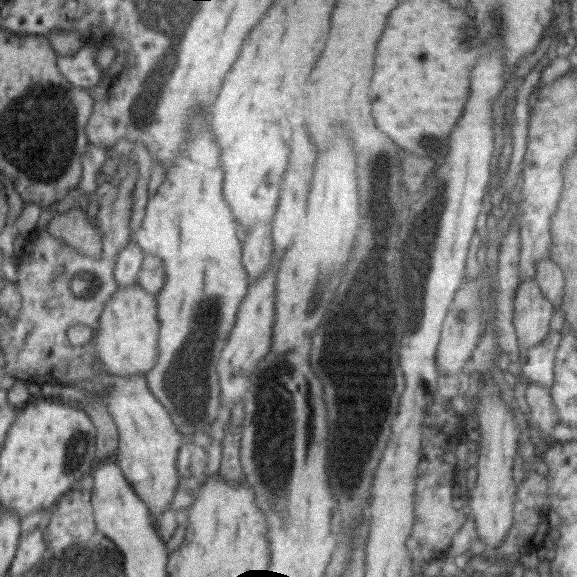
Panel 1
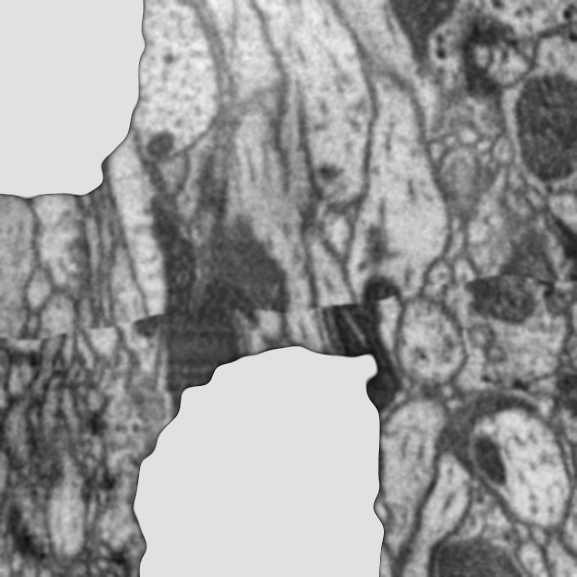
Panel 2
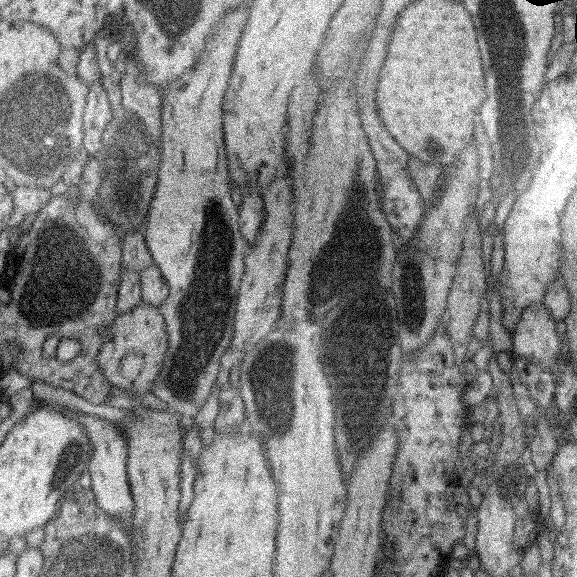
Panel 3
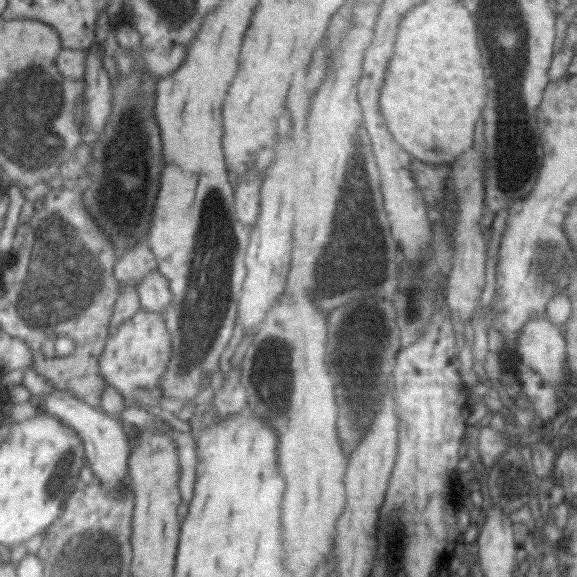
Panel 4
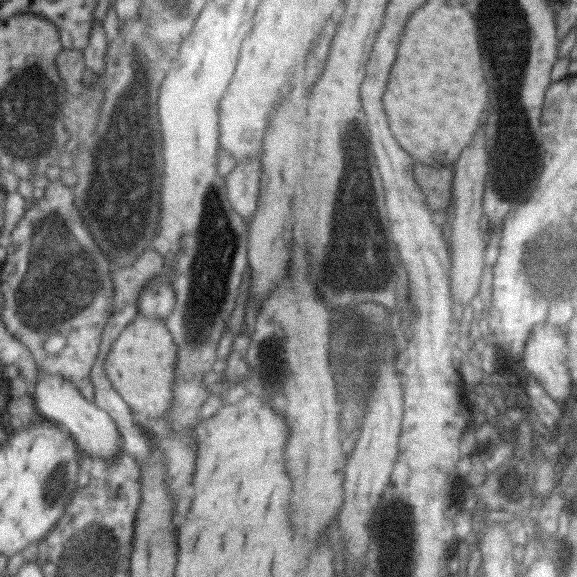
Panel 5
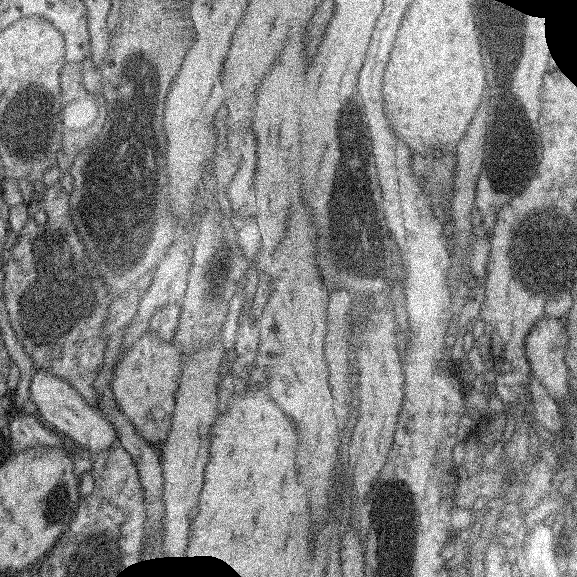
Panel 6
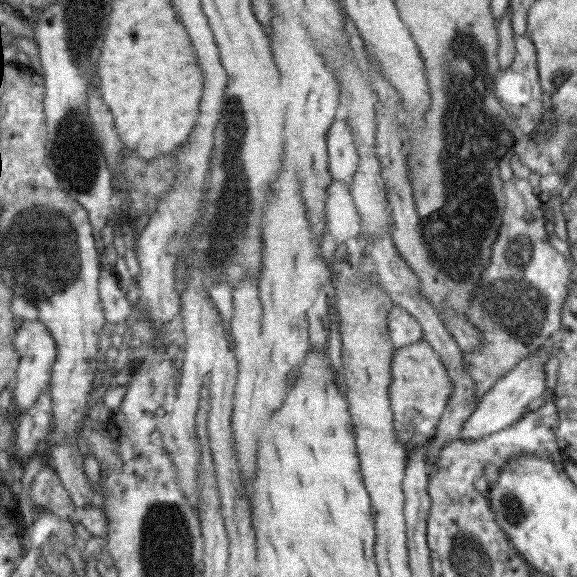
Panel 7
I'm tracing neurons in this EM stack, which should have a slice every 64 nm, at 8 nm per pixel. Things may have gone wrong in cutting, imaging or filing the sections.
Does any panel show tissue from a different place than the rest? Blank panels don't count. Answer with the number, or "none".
none

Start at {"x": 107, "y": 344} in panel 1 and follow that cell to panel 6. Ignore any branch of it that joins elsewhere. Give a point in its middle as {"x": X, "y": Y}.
{"x": 146, "y": 380}

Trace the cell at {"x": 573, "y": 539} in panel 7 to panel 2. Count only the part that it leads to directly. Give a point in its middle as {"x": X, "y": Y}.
{"x": 517, "y": 455}

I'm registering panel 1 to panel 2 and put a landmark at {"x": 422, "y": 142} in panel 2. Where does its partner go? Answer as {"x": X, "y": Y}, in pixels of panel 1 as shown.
{"x": 170, "y": 143}

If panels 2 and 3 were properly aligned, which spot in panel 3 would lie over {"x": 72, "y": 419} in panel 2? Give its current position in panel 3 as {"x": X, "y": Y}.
{"x": 488, "y": 418}

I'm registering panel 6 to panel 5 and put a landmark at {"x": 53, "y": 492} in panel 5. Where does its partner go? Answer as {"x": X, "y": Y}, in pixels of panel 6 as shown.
{"x": 57, "y": 504}

